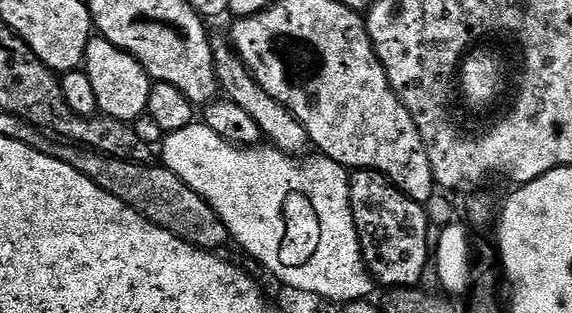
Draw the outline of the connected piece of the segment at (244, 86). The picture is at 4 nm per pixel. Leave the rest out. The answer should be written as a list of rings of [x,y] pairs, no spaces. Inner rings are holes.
[[[219,39],[212,42],[214,49],[215,72],[222,94],[233,101],[235,105],[240,105],[249,117],[253,118],[259,128],[262,129],[264,138],[272,145],[288,155],[298,156],[304,154],[307,147],[310,148],[311,142],[304,126],[301,125],[296,117],[283,103],[270,97],[261,89],[259,83],[251,76],[243,59],[234,51],[234,48],[226,41]]]

